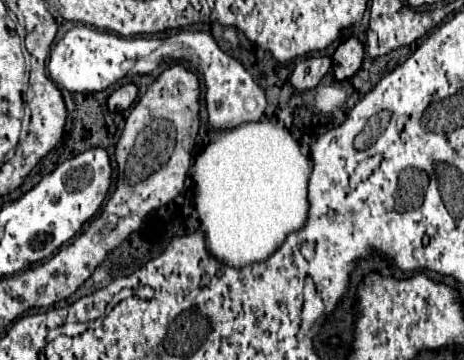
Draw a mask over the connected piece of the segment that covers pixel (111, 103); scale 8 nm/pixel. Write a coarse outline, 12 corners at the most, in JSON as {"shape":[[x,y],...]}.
{"shape":[[133,83],[121,85],[107,99],[113,113],[129,109],[137,99],[137,87]]}

